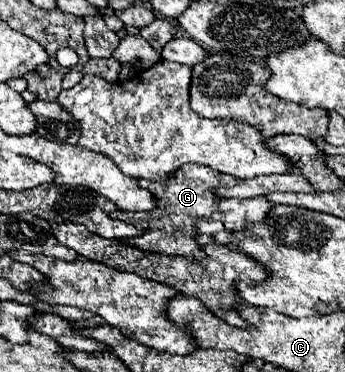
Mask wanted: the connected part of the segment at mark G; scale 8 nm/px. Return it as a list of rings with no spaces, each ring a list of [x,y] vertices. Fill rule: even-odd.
[[[188,164],[180,176],[174,176],[172,180],[166,182],[152,182],[152,180],[138,180],[138,184],[146,190],[150,190],[156,196],[156,208],[150,212],[124,212],[116,210],[110,216],[118,218],[122,222],[134,224],[138,228],[144,228],[146,232],[136,238],[126,238],[128,244],[144,248],[148,252],[158,252],[158,254],[168,254],[168,256],[184,256],[184,258],[204,258],[202,246],[196,242],[196,236],[200,234],[196,230],[196,222],[200,218],[210,218],[218,210],[218,200],[220,196],[216,194],[216,188],[220,186],[232,186],[238,184],[238,178],[216,172],[208,166],[198,166],[198,164]]]

